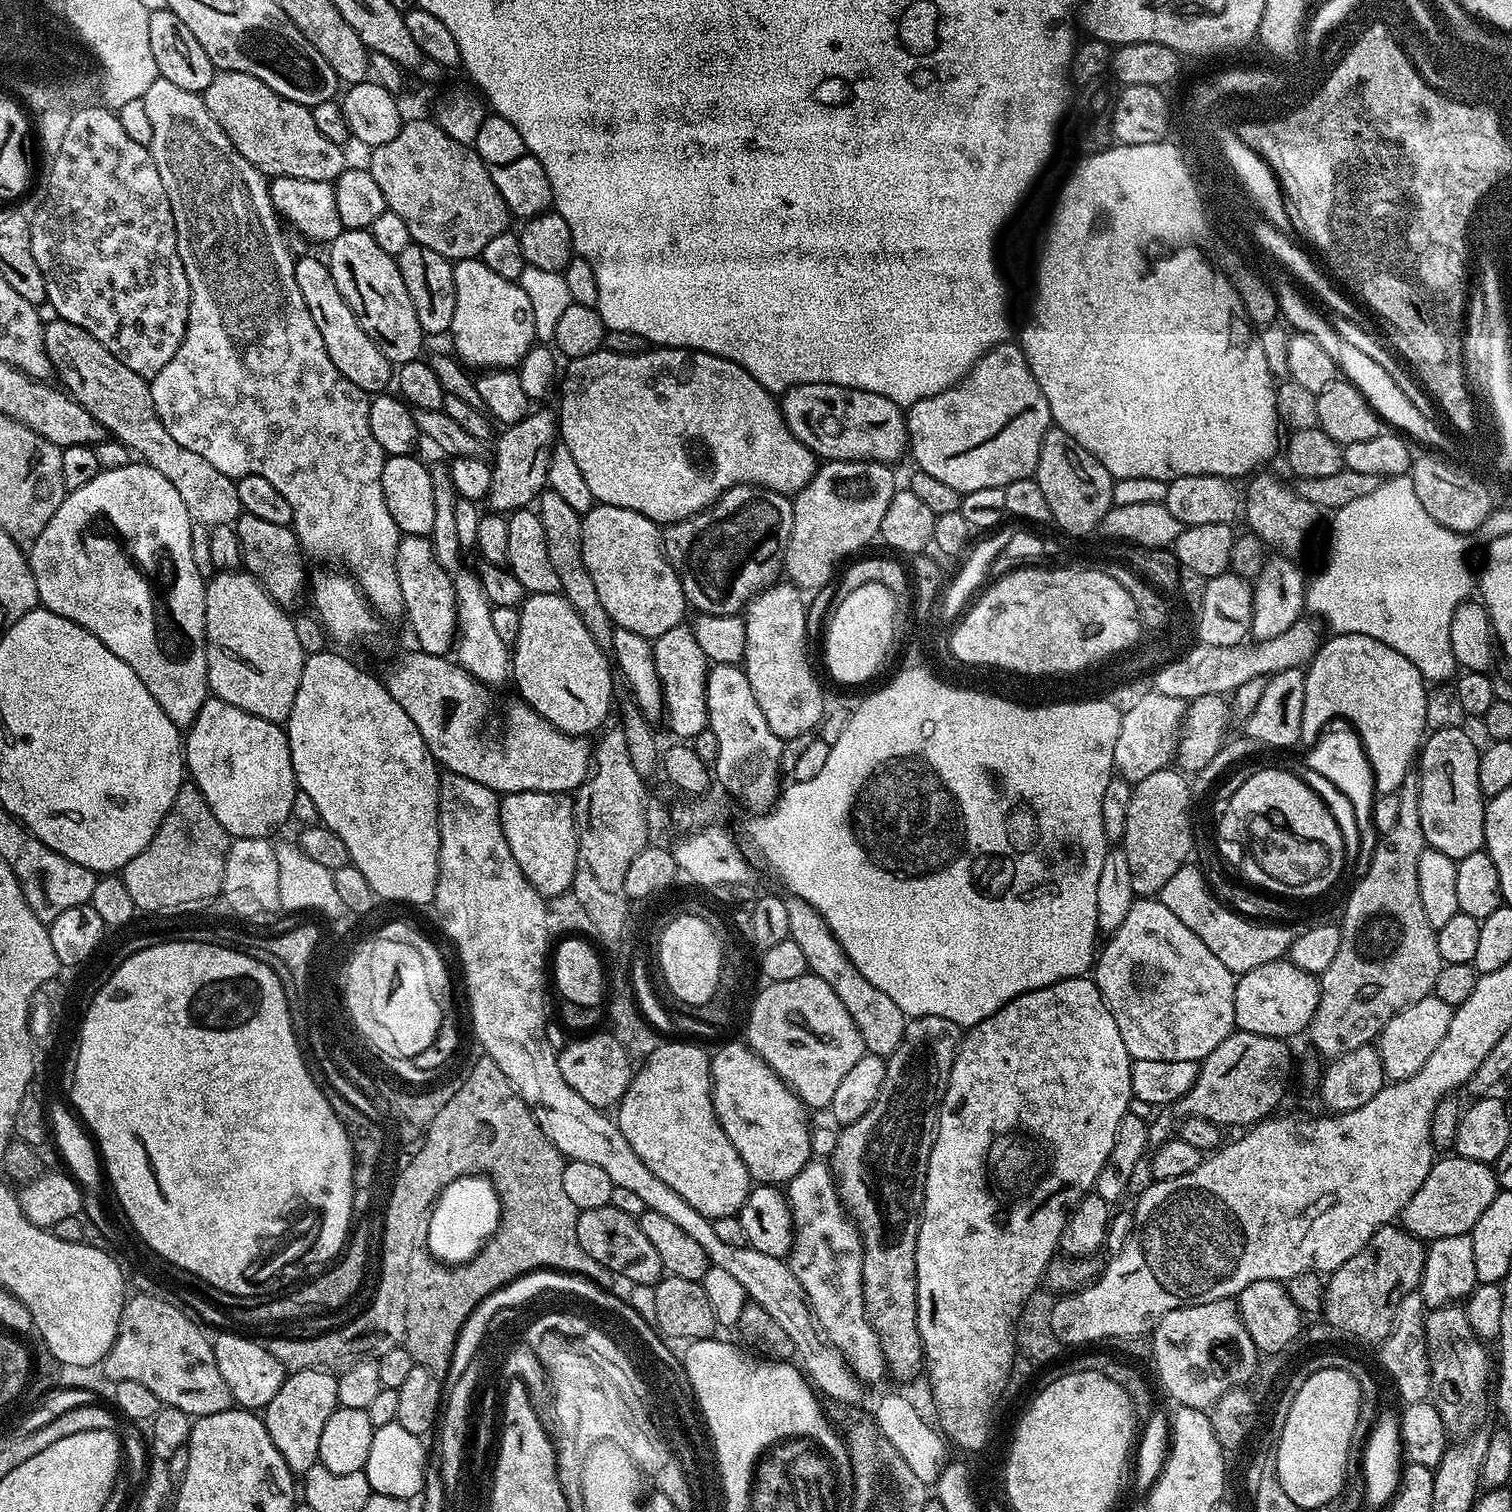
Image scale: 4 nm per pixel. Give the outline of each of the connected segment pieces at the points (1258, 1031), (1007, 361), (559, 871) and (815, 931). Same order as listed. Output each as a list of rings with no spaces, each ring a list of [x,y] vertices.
[[[1291,959],[1275,960],[1266,966],[1258,966],[1258,970],[1243,973],[1237,979],[1236,993],[1234,994],[1234,1014],[1236,1015],[1236,1028],[1241,1032],[1250,1034],[1289,1038],[1305,1031],[1312,1023],[1318,998],[1320,997],[1320,982],[1313,973],[1298,964],[1293,964]]]
[[[1019,343],[997,344],[977,362],[971,372],[953,388],[922,398],[907,409],[910,456],[916,459],[915,467],[931,474],[946,486],[961,494],[974,490],[987,490],[989,486],[1004,488],[1010,482],[1032,476],[1038,466],[1038,450],[1042,438],[1053,427],[1050,406],[1042,386],[1034,378]]]
[[[510,792],[502,800],[501,820],[510,850],[541,896],[551,898],[569,891],[580,849],[573,797],[563,792]]]
[[[792,898],[788,900],[788,909],[790,910],[790,930],[788,931],[790,939],[798,942],[802,946],[802,955],[808,963],[808,972],[811,975],[822,978],[834,994],[838,994],[838,999],[842,1001],[842,1006],[846,1006],[846,1014],[854,1018],[854,1026],[858,1026],[859,1033],[862,1034],[865,1051],[869,1055],[886,1058],[890,1056],[900,1044],[904,1036],[904,1026],[906,1017],[902,1010],[878,986],[866,982],[862,974],[854,966],[844,953],[842,946],[831,926],[820,916],[812,905],[807,901]]]

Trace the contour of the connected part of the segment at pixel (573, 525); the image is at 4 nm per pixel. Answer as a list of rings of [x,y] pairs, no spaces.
[[[545,490],[540,493],[538,497],[539,504],[538,515],[542,522],[542,530],[546,530],[546,554],[550,554],[550,566],[554,566],[554,574],[558,574],[560,592],[570,602],[570,606],[574,606],[578,618],[582,618],[582,626],[586,626],[590,638],[594,638],[596,645],[606,654],[611,653],[614,625],[610,614],[606,614],[606,610],[602,610],[602,602],[598,598],[598,590],[595,589],[594,580],[590,578],[590,574],[586,570],[586,562],[582,558],[581,515],[574,510],[570,510],[570,506],[566,506],[566,502],[562,502],[562,498],[559,497],[558,493],[551,490]]]

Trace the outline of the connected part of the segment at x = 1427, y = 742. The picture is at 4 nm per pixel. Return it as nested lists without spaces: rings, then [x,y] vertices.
[[[1463,727],[1435,729],[1423,741],[1418,753],[1424,842],[1454,861],[1484,848],[1486,797],[1478,784],[1481,749],[1478,744],[1476,748],[1475,742],[1464,731]]]

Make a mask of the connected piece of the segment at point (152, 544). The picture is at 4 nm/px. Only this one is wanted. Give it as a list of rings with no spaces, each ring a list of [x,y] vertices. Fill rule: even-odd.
[[[133,462],[121,468],[103,469],[94,478],[90,478],[90,482],[86,482],[86,486],[68,492],[62,506],[58,506],[58,510],[55,511],[55,517],[50,518],[50,522],[46,522],[46,528],[30,545],[30,551],[26,557],[34,578],[34,586],[38,590],[39,603],[54,614],[82,626],[90,634],[94,634],[94,638],[98,638],[98,642],[102,642],[102,646],[106,646],[106,650],[110,650],[110,654],[122,658],[122,662],[126,662],[126,666],[130,666],[130,670],[134,670],[134,674],[138,674],[138,678],[142,678],[142,686],[146,686],[146,690],[150,690],[150,694],[154,694],[154,702],[158,702],[158,706],[162,706],[162,710],[166,712],[166,718],[170,718],[170,722],[176,724],[177,728],[187,730],[192,727],[194,718],[198,718],[198,710],[202,710],[205,700],[210,696],[208,649],[204,643],[204,627],[206,626],[204,585],[206,578],[202,574],[198,574],[198,566],[194,566],[194,554],[190,546],[194,521],[186,510],[186,502],[182,502],[182,494],[178,494],[177,481],[163,476],[158,469],[151,468],[148,462],[140,463],[144,464]]]

